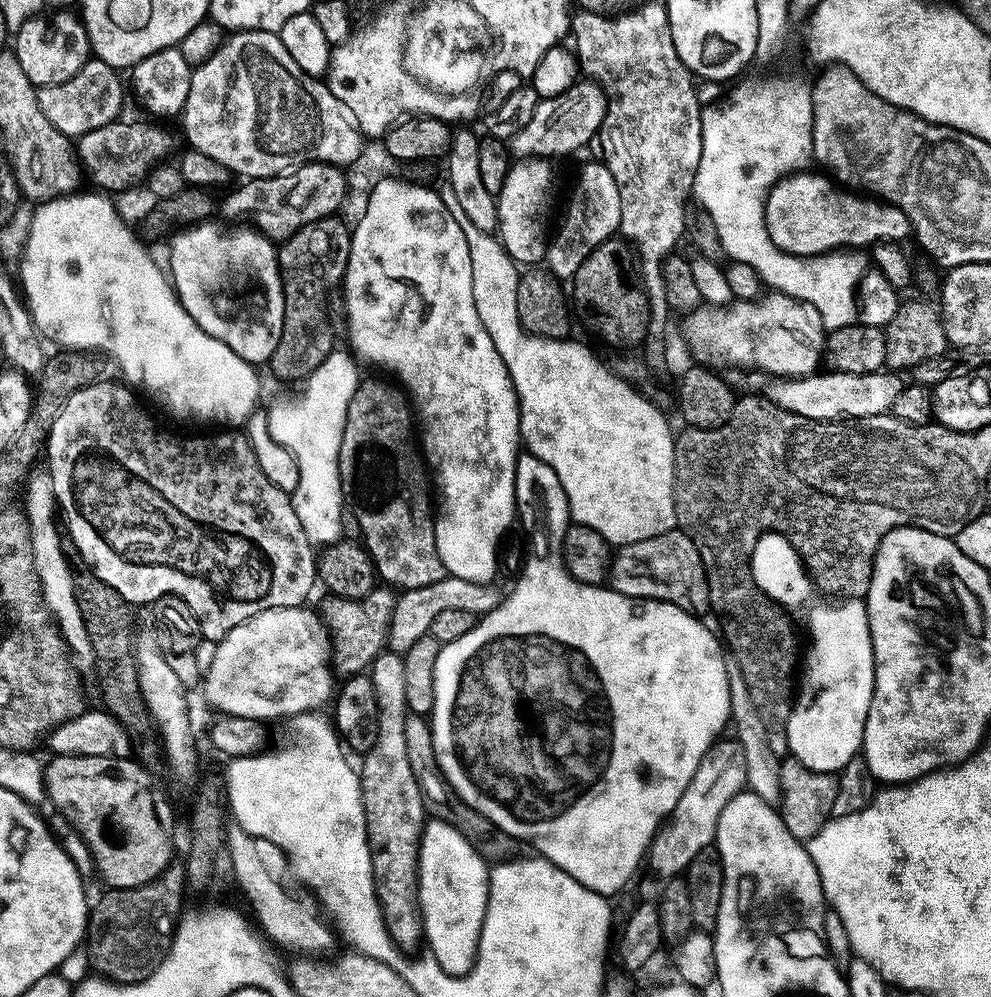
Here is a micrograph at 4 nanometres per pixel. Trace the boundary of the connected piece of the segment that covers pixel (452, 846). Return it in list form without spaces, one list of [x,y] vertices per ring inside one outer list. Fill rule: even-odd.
[[[429,819],[420,837],[420,862],[416,899],[422,921],[423,939],[428,939],[430,955],[452,976],[472,969],[480,945],[480,931],[488,909],[490,868],[485,857],[454,826],[445,820]]]

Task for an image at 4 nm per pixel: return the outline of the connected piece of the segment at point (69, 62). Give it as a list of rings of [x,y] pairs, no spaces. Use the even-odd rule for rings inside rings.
[[[52,10],[47,13],[49,16],[40,16],[33,14],[28,17],[21,28],[15,29],[14,32],[14,51],[18,62],[22,62],[22,71],[26,73],[26,78],[37,86],[45,84],[57,84],[66,82],[82,70],[82,66],[88,63],[90,59],[90,45],[88,42],[88,31],[84,28],[84,21],[79,15],[71,16],[73,13],[68,10]]]

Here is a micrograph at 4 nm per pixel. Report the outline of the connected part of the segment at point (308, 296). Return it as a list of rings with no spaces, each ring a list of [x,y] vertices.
[[[336,216],[302,226],[278,248],[280,285],[284,291],[284,320],[296,320],[296,328],[330,328],[328,295],[341,287],[352,253],[352,232]]]

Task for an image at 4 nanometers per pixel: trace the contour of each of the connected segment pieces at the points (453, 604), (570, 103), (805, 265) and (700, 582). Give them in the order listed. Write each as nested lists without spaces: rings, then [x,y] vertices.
[[[445,575],[444,579],[434,582],[430,586],[409,588],[403,593],[401,600],[397,599],[390,617],[390,625],[386,630],[386,644],[393,652],[403,654],[418,642],[418,638],[429,635],[432,623],[443,612],[473,612],[473,617],[479,618],[499,607],[502,593],[495,588],[495,583],[479,584],[466,578]]]
[[[581,79],[562,94],[549,96],[537,103],[530,122],[526,122],[526,126],[522,126],[522,130],[511,137],[511,155],[517,158],[551,158],[576,152],[591,136],[593,139],[599,133],[607,108],[603,88],[591,79]]]
[[[835,252],[822,256],[789,258],[784,263],[784,284],[780,284],[780,280],[769,280],[765,285],[781,295],[812,304],[818,310],[825,329],[832,331],[857,319],[856,293],[867,268],[867,257],[860,252]]]
[[[679,530],[617,547],[610,560],[610,580],[611,576],[612,591],[621,592],[624,596],[633,596],[636,600],[665,600],[693,614],[709,611],[704,563],[694,542]]]

